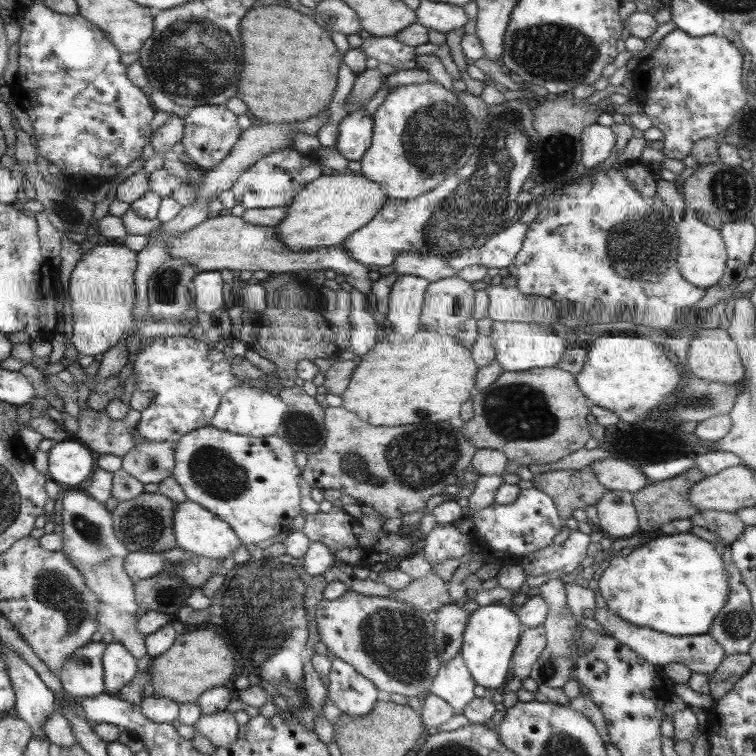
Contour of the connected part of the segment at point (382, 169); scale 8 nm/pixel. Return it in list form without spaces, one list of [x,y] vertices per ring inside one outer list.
[[[430,79],[421,84],[399,85],[387,93],[372,114],[373,139],[359,164],[362,176],[382,186],[387,200],[426,195],[465,165],[473,152],[476,126],[457,96]]]

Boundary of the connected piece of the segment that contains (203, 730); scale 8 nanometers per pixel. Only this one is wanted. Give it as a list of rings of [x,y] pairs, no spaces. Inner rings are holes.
[[[227,710],[201,715],[194,725],[195,730],[205,737],[213,747],[227,748],[237,738],[238,725],[231,712]]]

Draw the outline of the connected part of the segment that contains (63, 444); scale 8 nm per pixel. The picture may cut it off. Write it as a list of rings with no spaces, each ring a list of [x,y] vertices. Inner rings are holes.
[[[64,441],[53,443],[47,452],[47,475],[63,488],[78,488],[93,466],[93,456],[81,442]]]

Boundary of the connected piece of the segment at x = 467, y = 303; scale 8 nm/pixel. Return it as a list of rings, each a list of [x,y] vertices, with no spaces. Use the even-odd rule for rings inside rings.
[[[456,276],[427,283],[420,322],[435,334],[457,334],[459,325],[474,317],[474,290]]]

